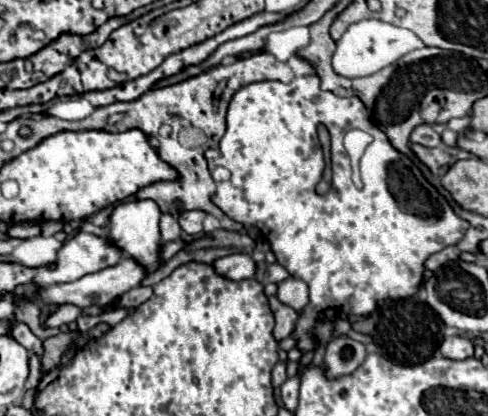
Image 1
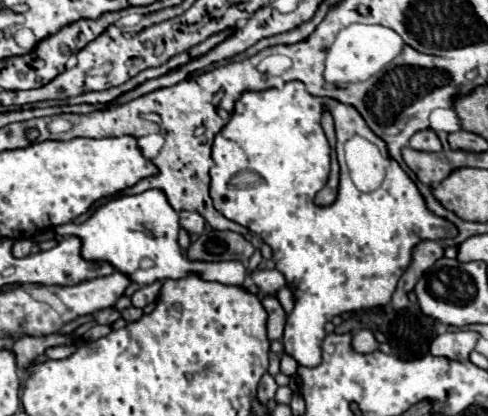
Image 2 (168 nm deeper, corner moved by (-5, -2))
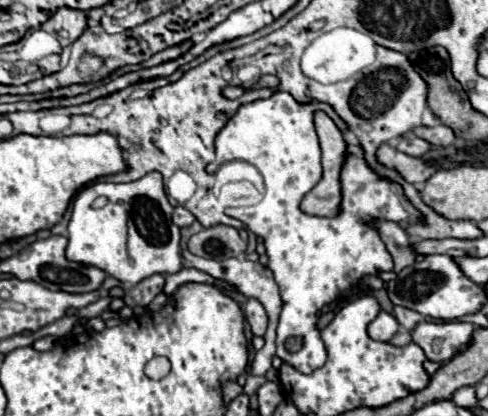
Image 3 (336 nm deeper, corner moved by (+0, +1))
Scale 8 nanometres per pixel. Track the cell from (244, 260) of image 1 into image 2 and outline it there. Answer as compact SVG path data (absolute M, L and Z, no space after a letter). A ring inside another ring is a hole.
M148 189L140 195L120 195L118 199L114 197L102 203L82 225L66 223L54 231L58 235L78 237L82 241L82 259L106 261L138 285L182 279L190 273L204 281L216 281L224 285L242 285L246 281L246 269L242 263L202 263L190 261L182 255L178 241L174 241L174 233L180 233L178 213L170 207L162 189Z

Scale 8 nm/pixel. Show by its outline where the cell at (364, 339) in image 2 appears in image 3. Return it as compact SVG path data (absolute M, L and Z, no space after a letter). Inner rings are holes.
M381 312L371 324L369 324L369 338L373 340L379 340L379 342L387 342L391 340L395 334L397 334L397 320L387 314L387 312Z

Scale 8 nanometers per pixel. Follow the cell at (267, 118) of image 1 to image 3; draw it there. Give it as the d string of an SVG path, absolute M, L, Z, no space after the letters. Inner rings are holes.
M277 90L277 92L273 92L273 96L269 96L265 100L253 100L249 104L243 104L235 112L235 116L215 136L215 160L207 166L207 172L215 174L217 168L225 162L245 160L245 162L253 164L265 180L265 194L263 194L261 202L255 202L251 206L225 208L225 214L241 220L253 234L263 238L267 256L269 256L267 266L271 268L275 282L279 284L281 298L283 298L283 312L281 312L279 326L277 326L277 356L283 362L293 364L293 368L297 368L299 372L305 372L305 374L311 374L313 370L321 368L327 358L325 346L321 344L319 330L317 330L317 312L325 304L331 304L331 302L339 300L341 296L345 296L365 276L377 276L379 272L393 270L393 260L391 260L377 228L373 228L373 222L389 220L389 222L403 222L403 224L419 224L419 220L421 220L421 212L417 212L417 208L413 208L413 204L409 204L409 198L405 196L401 184L381 178L381 176L377 176L377 172L373 172L369 168L359 144L349 144L347 152L345 152L345 160L343 160L343 168L341 168L341 212L333 218L319 218L319 216L309 216L309 214L301 212L301 208L299 208L301 198L322 177L321 149L314 126L315 110L327 112L333 118L333 122L341 128L341 132L347 132L345 120L341 120L341 116L337 116L337 112L329 104L317 101L301 104L301 102L293 100L293 96L289 92ZM291 336L299 336L303 340L301 350L295 354L289 354L285 350L285 340Z

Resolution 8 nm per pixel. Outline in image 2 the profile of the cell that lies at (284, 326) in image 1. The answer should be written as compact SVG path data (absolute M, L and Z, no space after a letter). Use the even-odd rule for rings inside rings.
M264 297L262 299L262 307L268 313L268 321L266 321L266 331L268 331L268 339L282 339L282 331L284 331L284 323L286 323L286 313L280 305L280 301L276 297Z

